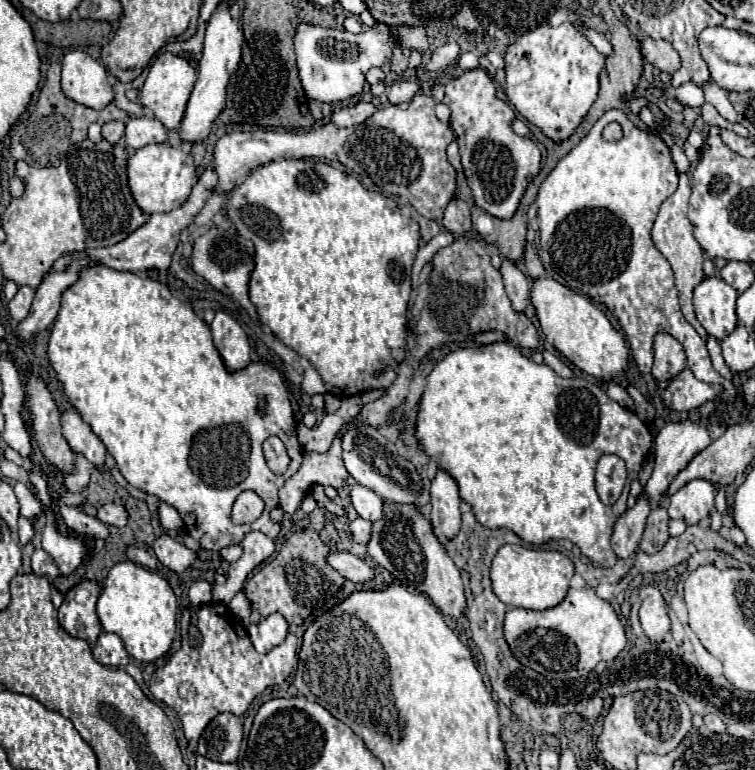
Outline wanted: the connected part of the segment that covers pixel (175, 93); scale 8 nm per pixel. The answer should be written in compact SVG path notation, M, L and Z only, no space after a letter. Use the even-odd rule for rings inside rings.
M164 52L164 54L160 54L156 58L156 62L152 64L152 68L150 68L148 76L146 76L146 82L144 82L144 88L142 88L142 94L140 94L140 102L142 102L142 106L150 108L154 112L154 116L168 130L174 130L182 122L184 110L186 110L186 102L190 98L190 92L194 88L196 78L198 78L198 72L188 64L188 60L184 60L178 54Z

